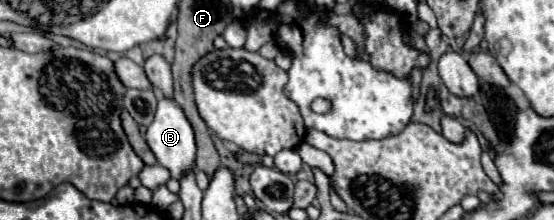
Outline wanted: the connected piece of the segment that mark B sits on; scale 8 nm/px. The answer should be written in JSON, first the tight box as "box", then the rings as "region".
{"box":[146,99,196,179],"region":[[[160,99],[158,101],[158,111],[154,121],[146,129],[146,143],[156,155],[158,163],[170,171],[172,179],[182,179],[186,177],[194,163],[196,163],[196,143],[194,143],[194,131],[184,115],[184,111],[172,101],[172,99]]]}

